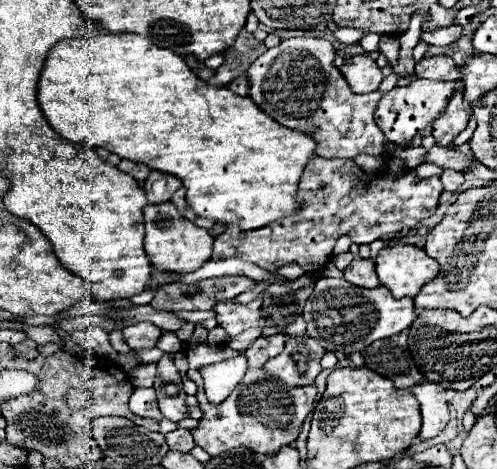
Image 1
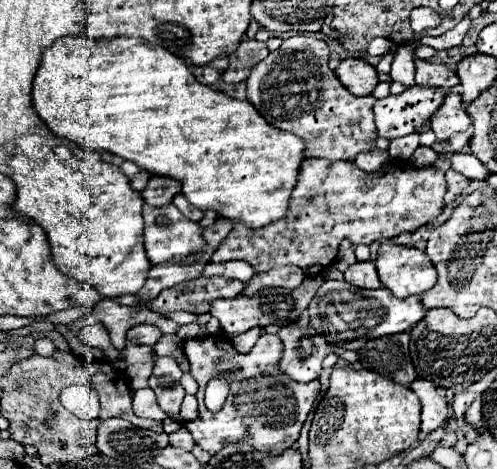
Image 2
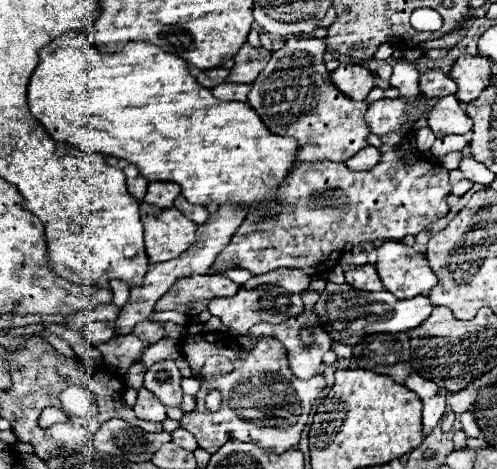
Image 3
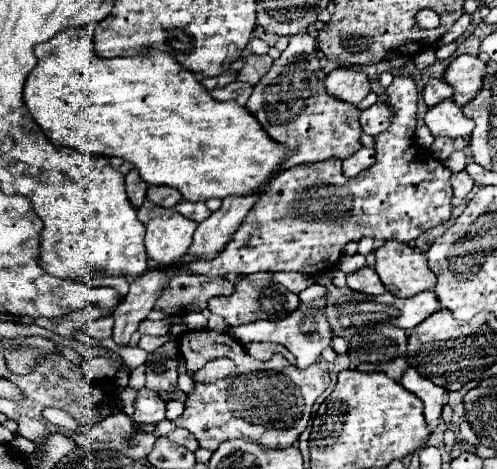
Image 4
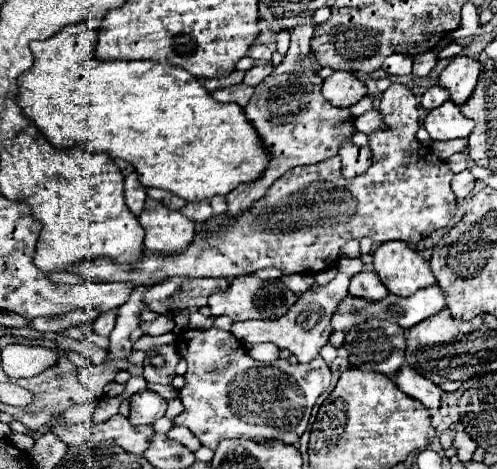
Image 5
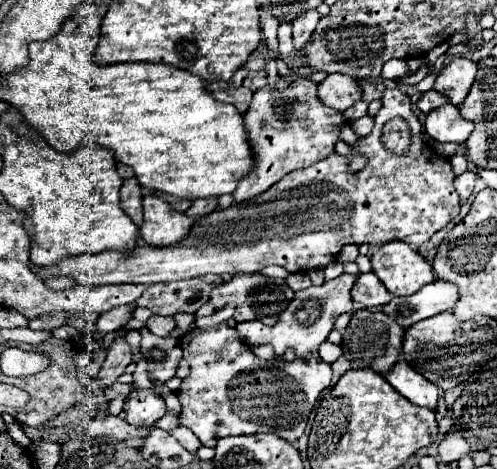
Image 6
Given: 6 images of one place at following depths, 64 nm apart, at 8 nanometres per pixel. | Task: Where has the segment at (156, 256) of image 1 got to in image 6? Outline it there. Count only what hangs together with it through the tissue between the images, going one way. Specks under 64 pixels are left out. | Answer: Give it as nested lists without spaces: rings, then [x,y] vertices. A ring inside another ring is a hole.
[[[152,192],[144,194],[142,206],[144,206],[144,222],[140,226],[140,234],[144,244],[148,246],[154,248],[176,246],[188,236],[194,224],[190,216],[170,208],[168,202],[154,196]]]

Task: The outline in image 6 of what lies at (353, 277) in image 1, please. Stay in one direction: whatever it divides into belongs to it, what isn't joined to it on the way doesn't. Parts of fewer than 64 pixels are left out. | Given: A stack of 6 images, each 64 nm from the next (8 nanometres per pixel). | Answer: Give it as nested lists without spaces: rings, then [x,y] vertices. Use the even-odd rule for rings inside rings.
[[[374,272],[358,274],[354,286],[352,286],[352,300],[360,306],[382,306],[392,300],[392,294],[384,288],[384,284],[378,280]]]

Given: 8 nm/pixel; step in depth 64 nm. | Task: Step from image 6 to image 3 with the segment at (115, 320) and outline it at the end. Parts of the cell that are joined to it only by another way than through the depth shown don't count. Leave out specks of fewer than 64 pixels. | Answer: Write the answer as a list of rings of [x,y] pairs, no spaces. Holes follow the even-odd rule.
[[[90,322],[82,328],[82,336],[88,342],[108,342],[114,336],[114,330],[106,322]]]

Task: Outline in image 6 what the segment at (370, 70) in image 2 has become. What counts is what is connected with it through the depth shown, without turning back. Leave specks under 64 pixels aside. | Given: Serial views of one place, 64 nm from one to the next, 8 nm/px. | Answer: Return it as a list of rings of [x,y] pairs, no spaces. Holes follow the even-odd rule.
[[[328,74],[326,80],[318,84],[318,96],[320,100],[324,100],[324,104],[344,112],[362,98],[362,88],[352,76]]]

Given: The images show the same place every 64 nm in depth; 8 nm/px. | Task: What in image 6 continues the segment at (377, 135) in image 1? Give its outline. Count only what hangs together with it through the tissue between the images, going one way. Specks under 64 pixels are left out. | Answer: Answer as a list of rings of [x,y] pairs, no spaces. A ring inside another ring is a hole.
[[[308,10],[300,14],[296,20],[292,20],[292,38],[294,38],[294,50],[302,52],[304,46],[310,42],[310,36],[320,20],[320,14],[316,10]],[[298,74],[294,82],[278,76],[274,86],[256,90],[252,104],[244,114],[244,124],[254,152],[254,168],[248,176],[244,176],[244,180],[240,180],[236,192],[232,192],[236,204],[260,196],[282,180],[284,174],[298,168],[308,168],[332,154],[346,120],[342,112],[336,112],[318,98],[318,82]]]

